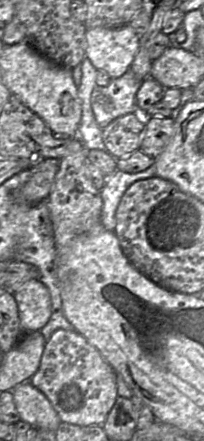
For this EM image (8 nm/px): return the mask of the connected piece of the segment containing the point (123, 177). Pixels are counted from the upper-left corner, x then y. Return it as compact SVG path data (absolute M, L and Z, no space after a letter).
M153 164L139 173L126 173L116 170L107 177L107 181L100 192L102 198L101 224L106 230L114 231L116 211L128 187L138 180L154 177L155 169Z

